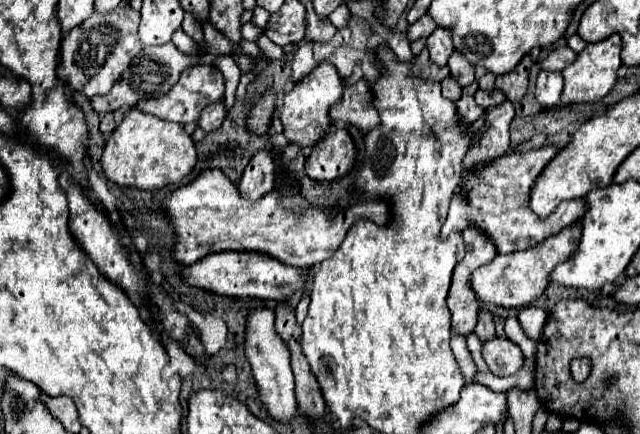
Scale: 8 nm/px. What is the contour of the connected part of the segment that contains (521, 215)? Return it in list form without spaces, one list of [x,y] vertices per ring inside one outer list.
[[[544,145],[540,149],[508,153],[488,165],[476,167],[472,173],[464,175],[464,189],[450,201],[450,211],[446,223],[442,227],[442,237],[446,239],[452,231],[464,231],[468,225],[478,227],[486,235],[490,235],[500,253],[512,253],[520,249],[528,249],[544,241],[548,235],[556,235],[560,229],[580,219],[584,213],[584,199],[564,201],[550,217],[540,219],[530,207],[530,189],[542,169],[556,157],[558,147]]]

